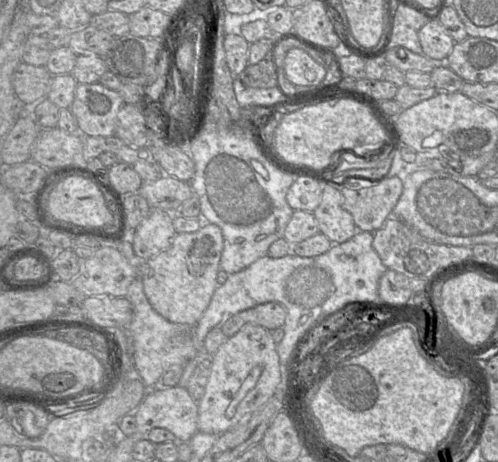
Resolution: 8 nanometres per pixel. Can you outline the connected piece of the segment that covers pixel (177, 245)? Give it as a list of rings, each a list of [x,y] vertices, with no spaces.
[[[209,223],[195,232],[177,233],[168,249],[143,262],[144,292],[153,309],[170,322],[194,327],[219,286],[217,275],[223,248],[224,238],[221,228]]]

